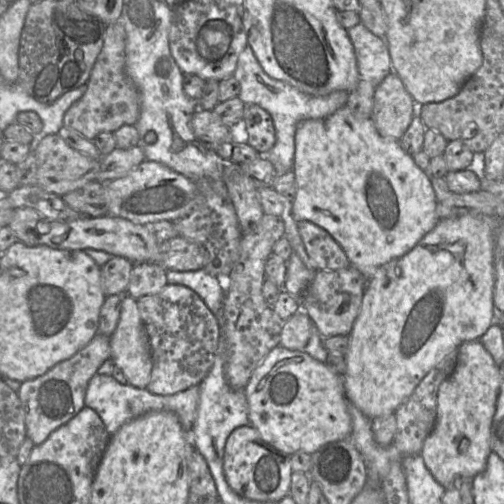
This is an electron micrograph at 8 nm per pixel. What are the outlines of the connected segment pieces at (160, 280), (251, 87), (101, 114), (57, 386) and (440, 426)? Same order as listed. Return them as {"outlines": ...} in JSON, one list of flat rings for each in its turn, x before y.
{"outlines":[[[137,263,131,272,126,294,138,300,160,292,167,284,165,269,155,263]],[[249,45,240,53,233,76,239,81,241,87,238,98,245,104,256,104,262,107,273,119,276,142,269,151,260,153,259,158,270,161,277,175,292,171,297,124,303,120,323,119,332,115,346,105,349,97,349,92,343,90,334,91,326,96,313,96,287,82,271,78,264,72]],[[120,20,107,25,102,50,93,66,84,95,65,112,63,126,89,140,100,132,114,133,121,126,134,125,140,114,139,92,126,72,126,32]],[[97,333,71,358,59,362,43,375,21,383,18,396,24,409,26,437,34,445,42,444,53,431,66,424,85,407,88,383,108,359,111,359,110,337]],[[479,340,459,346,455,369,438,390,436,423,420,452,426,467,446,490,457,486,460,478,474,478,485,470,492,451,491,424,500,383,500,367]]]}

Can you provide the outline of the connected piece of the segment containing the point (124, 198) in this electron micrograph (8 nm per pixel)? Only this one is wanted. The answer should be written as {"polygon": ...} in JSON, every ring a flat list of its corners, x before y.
{"polygon":[[145,160,129,174,105,183,108,215,130,220,135,224,157,221,176,221,189,215,197,207,197,187,193,180,156,161]]}

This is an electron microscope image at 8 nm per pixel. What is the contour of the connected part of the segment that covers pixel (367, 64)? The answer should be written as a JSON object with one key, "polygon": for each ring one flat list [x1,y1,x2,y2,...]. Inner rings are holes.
{"polygon":[[362,23,347,31,354,48,360,79,377,87,393,71,384,38,374,35]]}

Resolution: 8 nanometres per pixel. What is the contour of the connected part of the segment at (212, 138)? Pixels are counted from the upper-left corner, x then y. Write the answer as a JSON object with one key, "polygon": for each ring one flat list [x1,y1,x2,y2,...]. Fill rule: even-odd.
{"polygon":[[198,109,191,119,191,128,196,138,205,143,233,141,231,127,225,125,212,110]]}

